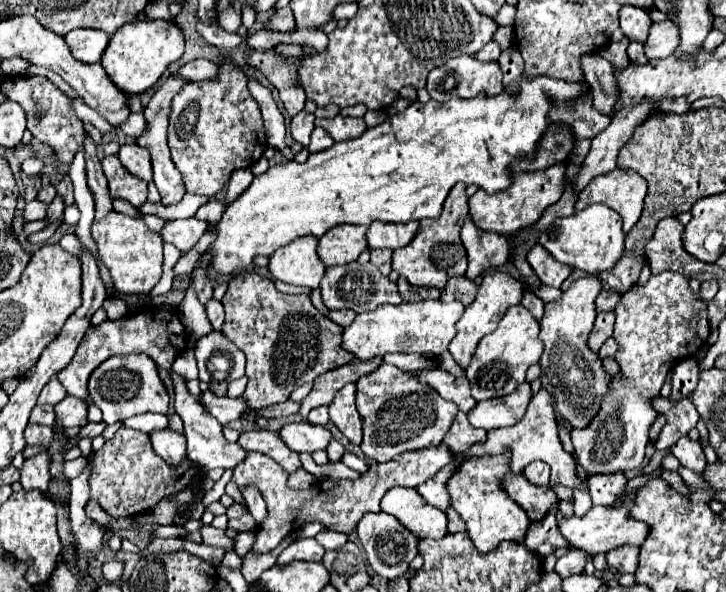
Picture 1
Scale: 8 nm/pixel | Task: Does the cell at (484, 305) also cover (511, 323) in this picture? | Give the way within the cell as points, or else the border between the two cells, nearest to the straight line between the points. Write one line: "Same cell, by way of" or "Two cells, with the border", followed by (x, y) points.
Two cells, with the border (466, 371), (480, 340), (496, 330), (500, 320), (504, 318), (512, 306), (521, 303)

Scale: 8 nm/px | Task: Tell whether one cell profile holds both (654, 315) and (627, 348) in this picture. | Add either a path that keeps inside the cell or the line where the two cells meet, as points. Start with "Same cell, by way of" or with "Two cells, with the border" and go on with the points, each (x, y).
Same cell, by way of (647, 334)

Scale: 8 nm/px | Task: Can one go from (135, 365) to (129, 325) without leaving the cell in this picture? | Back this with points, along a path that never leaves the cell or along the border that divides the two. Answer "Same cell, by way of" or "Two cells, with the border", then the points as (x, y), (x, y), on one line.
Two cells, with the border (103, 421), (103, 414), (91, 401), (87, 389), (88, 380), (92, 372), (104, 360), (117, 355), (146, 354), (157, 365)

